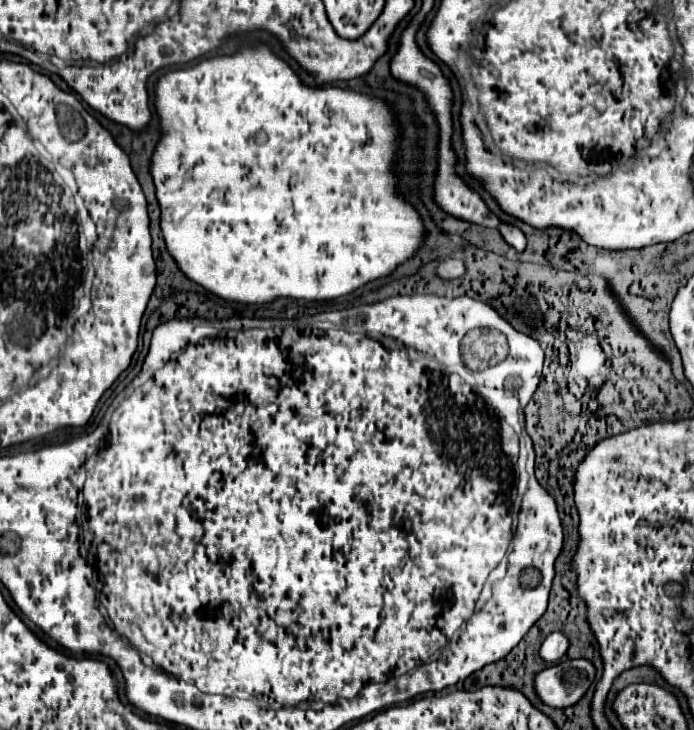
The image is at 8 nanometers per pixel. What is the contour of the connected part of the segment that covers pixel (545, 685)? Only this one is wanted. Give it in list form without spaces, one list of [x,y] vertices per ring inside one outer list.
[[[565,660],[539,672],[535,678],[535,690],[545,704],[567,708],[585,696],[593,680],[595,666],[591,660]]]

